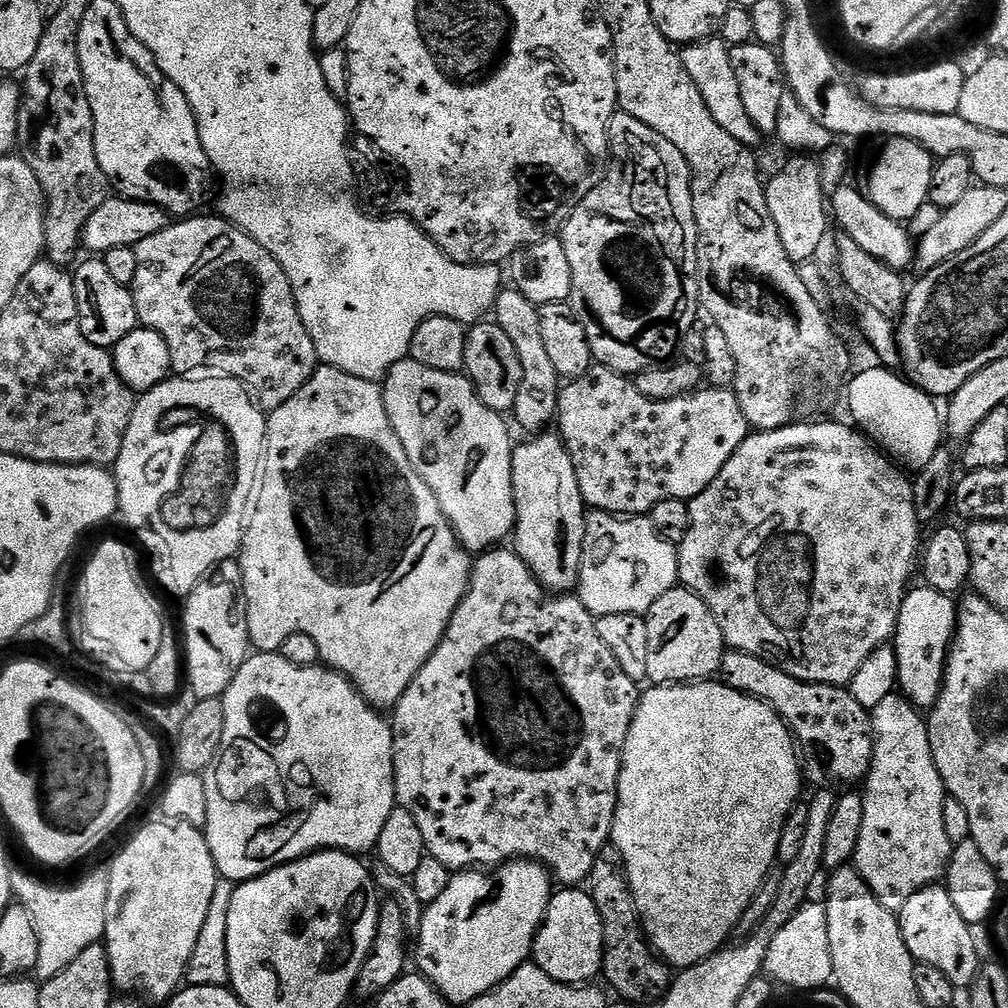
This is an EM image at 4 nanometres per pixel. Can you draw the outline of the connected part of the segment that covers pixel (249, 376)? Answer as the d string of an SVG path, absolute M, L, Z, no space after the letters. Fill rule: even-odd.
M193 214L187 218L177 219L169 223L168 227L158 230L158 234L150 234L150 238L142 238L142 242L134 245L138 254L138 274L134 274L134 282L130 291L134 298L136 318L143 327L154 330L162 334L162 338L166 338L166 346L170 346L172 371L177 377L188 378L193 374L203 373L205 370L222 377L232 376L235 380L244 381L250 398L260 407L261 412L270 414L278 406L282 406L282 402L290 402L290 398L294 398L294 394L298 394L298 390L302 390L302 386L306 386L308 379L316 372L318 361L314 342L300 317L300 311L296 305L296 292L277 260L241 228L234 227L219 215L204 215Z

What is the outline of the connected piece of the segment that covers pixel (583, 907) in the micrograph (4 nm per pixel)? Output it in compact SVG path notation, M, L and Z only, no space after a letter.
M564 886L553 895L544 915L544 922L532 945L534 963L550 978L563 984L587 985L604 967L604 927L591 895L576 886Z

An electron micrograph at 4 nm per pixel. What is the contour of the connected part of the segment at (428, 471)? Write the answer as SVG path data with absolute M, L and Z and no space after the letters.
M410 358L400 360L390 369L388 375L382 381L382 391L384 393L386 414L398 434L402 446L406 450L406 458L410 458L414 470L418 470L418 474L426 482L426 486L430 486L434 498L438 498L438 502L442 506L442 510L446 514L454 534L459 538L462 547L469 554L483 554L504 542L507 536L509 539L516 527L516 499L512 489L512 450L514 439L512 440L511 434L508 433L508 424L504 421L507 419L501 413L495 412L493 408L481 402L480 395L472 387L472 382L468 379L467 375L443 372L442 370L430 370L430 366L422 366L422 362L414 362Z

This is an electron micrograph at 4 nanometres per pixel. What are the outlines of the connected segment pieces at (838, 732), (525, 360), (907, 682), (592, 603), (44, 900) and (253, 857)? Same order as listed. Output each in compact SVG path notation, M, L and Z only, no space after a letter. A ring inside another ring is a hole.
M735 650L725 651L718 676L728 688L761 700L779 714L792 734L803 779L809 780L813 789L836 786L832 784L852 786L855 780L867 777L872 764L872 717L847 687L802 682L754 654Z
M515 290L501 291L496 300L494 309L494 322L506 335L510 342L518 350L518 360L522 362L522 382L518 382L518 398L514 398L514 406L511 415L516 416L516 424L524 434L540 434L545 431L548 423L557 419L560 410L560 390L562 381L550 363L550 357L546 351L546 345L542 338L542 322L540 321L540 309L531 304L524 295Z
M927 586L919 587L913 587L905 595L898 614L894 637L898 662L896 679L899 691L911 704L921 710L928 710L940 697L940 690L944 686L944 667L948 665L952 637L956 635L958 604L947 592Z
M593 511L584 526L584 549L580 563L578 595L580 601L595 617L606 614L646 614L672 588L677 587L680 571L676 561L677 549L667 544L646 518L621 518L609 512Z
M19 870L12 874L13 897L25 908L34 922L38 934L38 962L34 969L41 981L57 976L82 950L101 943L106 930L106 894L108 877L103 871L85 878L73 888L55 888L52 884L43 884L32 876Z
M256 652L249 655L242 667L236 671L236 676L224 691L222 699L226 710L226 730L222 730L220 754L214 767L203 773L208 823L202 831L208 838L217 873L225 880L243 882L258 878L278 866L289 864L292 860L301 860L311 852L335 850L353 854L371 853L378 842L378 834L382 834L382 826L386 826L386 818L390 818L392 809L397 807L391 723L385 717L383 720L380 717L383 715L360 697L359 690L345 676L333 672L327 666L294 666L294 662L286 662L286 658L279 652Z

